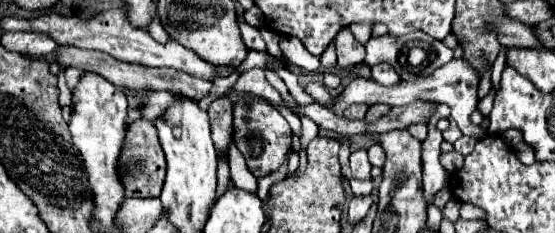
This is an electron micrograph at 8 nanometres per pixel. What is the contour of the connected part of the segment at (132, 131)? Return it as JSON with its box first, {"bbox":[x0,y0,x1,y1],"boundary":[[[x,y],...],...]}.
{"bbox":[119,119,165,197],"boundary":[[[137,119],[127,127],[127,137],[125,137],[125,147],[119,159],[119,173],[125,183],[125,195],[127,197],[159,197],[163,179],[165,179],[165,159],[163,159],[163,149],[159,147],[157,131],[153,121],[147,119]]]}

